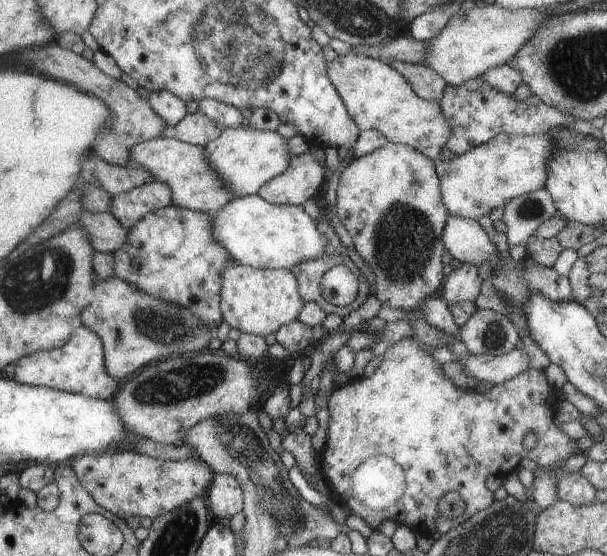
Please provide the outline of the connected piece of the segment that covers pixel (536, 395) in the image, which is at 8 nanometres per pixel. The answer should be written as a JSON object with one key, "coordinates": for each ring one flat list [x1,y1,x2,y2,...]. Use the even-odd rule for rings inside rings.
{"coordinates":[[410,337,393,344,389,344,380,366,378,366,370,378,360,376,353,380,349,380,344,385,336,386,329,394,329,399,327,400,327,407,329,408,328,410,331,419,328,426,328,438,325,442,324,448,322,448,322,451,320,452,319,471,325,478,326,483,330,484,330,497,332,500,336,504,339,504,340,507,345,507,350,514,354,513,362,517,372,530,376,530,384,519,395,519,398,525,407,525,420,534,433,534,435,532,440,532,440,534,443,535,444,533,448,533,452,529,455,529,464,521,468,521,470,517,474,516,476,513,480,513,482,509,492,505,492,502,494,502,494,496,492,496,492,492,487,489,485,483,488,476,507,476,512,471,516,470,522,458,530,458,530,460,534,460,538,466,548,466,554,464,554,462,560,460,561,458,570,456,570,454,572,457,578,453,584,453,584,451,576,450,577,440,568,438,568,436,566,436,566,434,564,434,564,432,562,432,562,430,560,430,560,428,554,424,554,408,552,408,554,404,550,404,550,402,548,402,548,400,554,400,554,390,552,390,552,386,550,386,550,384,546,386,546,376,544,376,544,372,542,372,542,370,530,368,527,371,518,374,517,377,512,377,503,383,494,384,494,386,491,388,492,398,486,398,486,393,484,391,472,392,472,388,464,390,456,388,456,386,450,382,450,378,444,374,444,370,442,370,440,362,436,362,436,360,434,360,434,358,432,358,428,352,418,347,418,343,419,341,416,338],[530,430,534,430,534,432,537,433,538,442,533,449,527,450,524,448,524,446,522,446,522,439,524,434,528,434],[372,455,387,456,392,458,392,460,394,460,394,464,402,466,402,470,404,470,404,477,407,478,407,485,405,486,403,496,398,498,394,504,391,504,388,508,382,510,371,509,370,507,362,504,360,501,357,501,352,490,352,476,354,476,356,468,358,468,358,466,360,466,360,464,362,464,365,460,368,460,368,458,370,458],[448,490,456,490,456,492,459,492,462,500,464,500,466,503,467,507,458,517,446,517,440,514,440,510,438,510,438,500,440,500,440,498,442,498,442,494,444,494,444,492,448,492]]}

